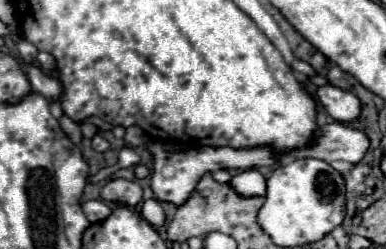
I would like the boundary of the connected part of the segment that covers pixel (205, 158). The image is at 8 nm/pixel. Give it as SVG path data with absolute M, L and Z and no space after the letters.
M151 142L149 150L155 158L153 164L153 174L151 174L151 190L155 192L155 198L159 202L171 202L175 206L185 204L185 200L189 200L193 188L197 186L197 182L201 180L203 174L212 173L213 178L219 183L229 183L232 176L227 168L239 168L239 170L247 170L253 166L271 166L273 162L277 162L277 158L273 156L273 152L269 148L251 148L251 150L233 150L233 148L191 148L187 152L165 152L161 142Z

